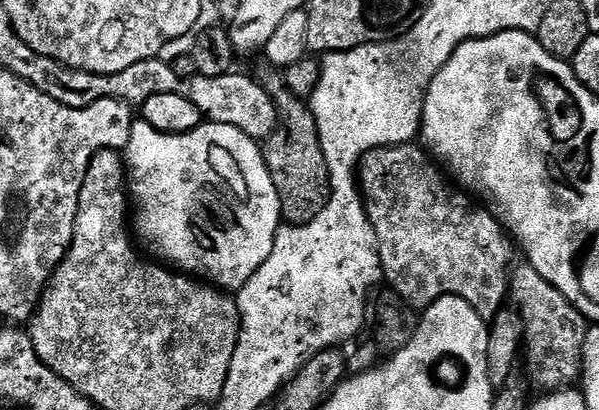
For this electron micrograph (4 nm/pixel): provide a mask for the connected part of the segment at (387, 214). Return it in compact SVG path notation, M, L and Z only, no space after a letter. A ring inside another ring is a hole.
M417 144L373 150L361 159L359 182L361 178L361 194L365 197L363 205L365 215L377 234L384 281L390 282L399 296L397 298L410 307L424 308L450 294L467 300L479 317L492 320L507 302L511 267L514 265L514 243L507 237L505 227L488 209L485 211L473 206L474 199L468 193L452 190L441 179L440 172L430 155Z

